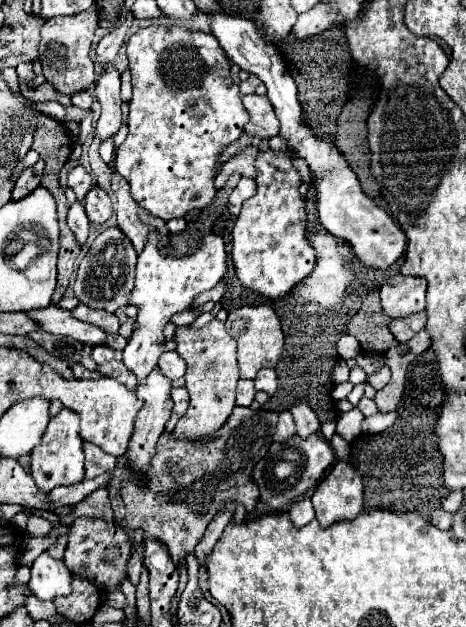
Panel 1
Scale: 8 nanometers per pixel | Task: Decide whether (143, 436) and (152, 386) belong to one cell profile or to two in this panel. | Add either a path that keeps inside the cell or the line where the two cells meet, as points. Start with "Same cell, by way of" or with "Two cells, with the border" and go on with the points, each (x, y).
Same cell, by way of (150, 411)

